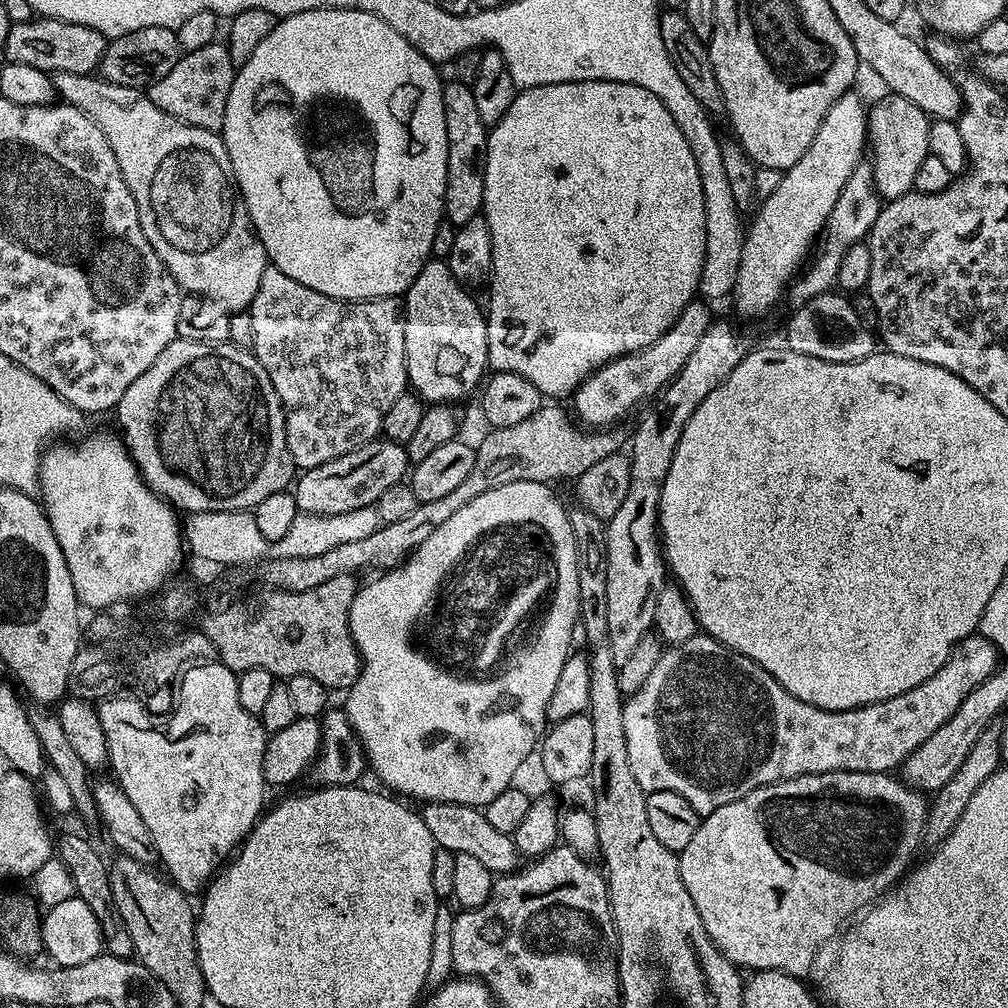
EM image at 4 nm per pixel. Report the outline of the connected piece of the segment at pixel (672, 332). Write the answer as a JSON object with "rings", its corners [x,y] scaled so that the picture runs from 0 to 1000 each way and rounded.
{"rings":[[[693,301],[683,302],[665,323],[665,327],[657,331],[657,335],[653,335],[653,339],[649,339],[635,349],[627,349],[624,353],[615,353],[612,357],[606,357],[604,361],[599,361],[581,374],[565,397],[565,400],[571,404],[570,416],[584,426],[603,427],[608,423],[615,423],[615,420],[634,401],[642,402],[648,395],[654,394],[677,367],[677,363],[681,363],[685,351],[688,351],[692,339],[706,322],[707,311],[702,311],[697,306],[699,303]]]}

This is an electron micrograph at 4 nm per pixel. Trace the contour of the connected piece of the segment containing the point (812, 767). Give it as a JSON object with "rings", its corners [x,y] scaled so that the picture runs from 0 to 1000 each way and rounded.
{"rings":[[[692,629],[682,635],[680,639],[673,639],[656,646],[653,661],[649,661],[649,665],[645,667],[645,673],[641,673],[641,677],[637,677],[637,681],[630,688],[618,695],[617,720],[621,732],[621,748],[625,752],[625,764],[629,764],[629,772],[633,772],[633,780],[637,780],[640,787],[665,784],[669,788],[677,788],[677,792],[681,792],[681,796],[685,796],[685,800],[688,805],[693,806],[695,811],[700,811],[708,804],[744,788],[748,784],[758,782],[761,778],[772,778],[776,774],[783,774],[789,770],[803,770],[813,766],[881,766],[888,763],[912,738],[919,736],[925,728],[930,726],[952,703],[952,698],[957,690],[988,667],[990,663],[988,651],[990,652],[990,644],[979,633],[965,629],[959,631],[945,643],[940,656],[923,673],[919,673],[919,677],[903,684],[902,687],[885,690],[882,694],[872,694],[870,698],[859,698],[856,702],[820,706],[788,692],[788,688],[780,686],[759,663],[752,661],[752,657],[731,647],[725,647],[723,643],[712,638],[707,631]]]}

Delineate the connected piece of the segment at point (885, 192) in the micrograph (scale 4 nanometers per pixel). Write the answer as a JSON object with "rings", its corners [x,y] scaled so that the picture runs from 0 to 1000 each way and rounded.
{"rings":[[[885,93],[882,99],[873,99],[864,104],[859,115],[859,139],[865,143],[865,183],[878,199],[889,198],[892,194],[906,189],[911,165],[923,154],[921,149],[922,116],[911,105],[899,97]]]}

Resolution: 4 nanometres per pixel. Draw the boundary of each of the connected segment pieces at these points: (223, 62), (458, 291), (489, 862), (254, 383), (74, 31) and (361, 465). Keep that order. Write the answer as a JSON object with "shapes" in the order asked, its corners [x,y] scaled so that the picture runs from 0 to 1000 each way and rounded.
{"shapes":[[[[211,42],[200,46],[200,50],[183,52],[169,73],[150,83],[145,94],[152,105],[159,106],[181,122],[217,132],[222,126],[224,97],[228,97],[228,85],[234,76],[234,69],[235,64],[228,58],[225,43]]],[[[429,256],[400,295],[405,379],[408,388],[426,402],[444,403],[447,397],[462,396],[477,384],[485,368],[484,319],[468,294],[449,276],[441,259]]],[[[434,794],[422,797],[420,800],[422,802],[419,802],[419,809],[423,815],[423,823],[427,823],[434,841],[441,841],[452,847],[467,847],[489,867],[511,866],[508,864],[511,863],[512,856],[517,856],[518,853],[516,846],[512,844],[511,832],[498,827],[498,823],[490,823],[490,819],[482,815],[480,807],[475,801],[466,798],[443,798]]],[[[182,335],[172,337],[147,366],[139,372],[121,391],[121,395],[115,400],[113,414],[119,420],[117,426],[127,451],[139,467],[139,473],[143,479],[151,485],[160,495],[166,496],[172,504],[182,506],[184,509],[192,508],[245,508],[253,506],[260,494],[268,494],[268,490],[276,490],[283,487],[291,479],[292,461],[290,451],[286,449],[286,432],[282,426],[282,405],[278,402],[276,391],[260,363],[254,358],[253,352],[246,347],[227,347],[228,349],[213,349],[213,344],[202,339],[191,339]]],[[[33,18],[25,24],[13,24],[9,38],[2,45],[2,56],[7,63],[34,65],[44,72],[68,71],[75,74],[94,72],[99,59],[107,49],[107,40],[100,32],[85,28],[80,24],[66,24],[63,20],[51,18]]],[[[374,435],[347,450],[339,450],[323,458],[317,464],[299,467],[292,480],[294,502],[299,509],[308,512],[343,510],[347,506],[368,504],[383,486],[396,481],[406,468],[404,443],[389,437]]]]}

